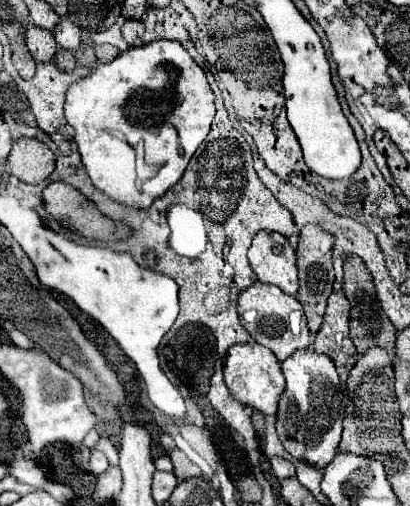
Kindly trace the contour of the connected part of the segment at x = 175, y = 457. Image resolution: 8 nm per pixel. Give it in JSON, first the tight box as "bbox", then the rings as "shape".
{"bbox":[171,449,203,481],"shape":[[[175,449],[171,455],[171,461],[173,461],[173,465],[175,465],[175,475],[177,475],[177,479],[179,481],[185,481],[185,479],[193,479],[193,477],[203,477],[203,473],[201,473],[201,469],[195,465],[195,463],[191,463],[179,449]]]}

